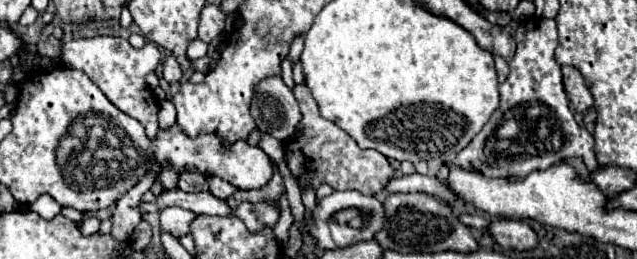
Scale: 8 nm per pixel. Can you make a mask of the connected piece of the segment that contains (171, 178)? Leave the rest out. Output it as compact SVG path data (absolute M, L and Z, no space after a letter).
M167 161L165 167L163 167L163 171L159 173L159 181L161 181L163 189L167 189L167 191L175 189L177 187L177 181L179 181L179 171L173 169L173 165Z

